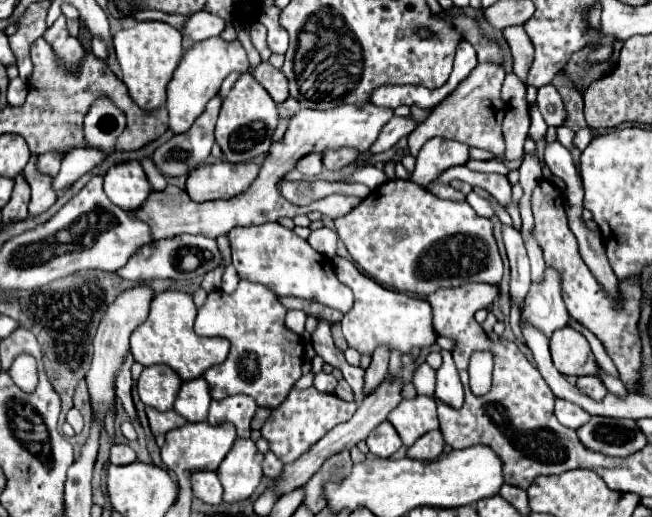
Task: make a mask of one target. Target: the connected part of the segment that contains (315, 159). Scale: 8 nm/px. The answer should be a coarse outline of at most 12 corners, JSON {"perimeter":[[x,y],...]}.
{"perimeter":[[306,155],[296,169],[306,177],[322,171],[322,155]]}

